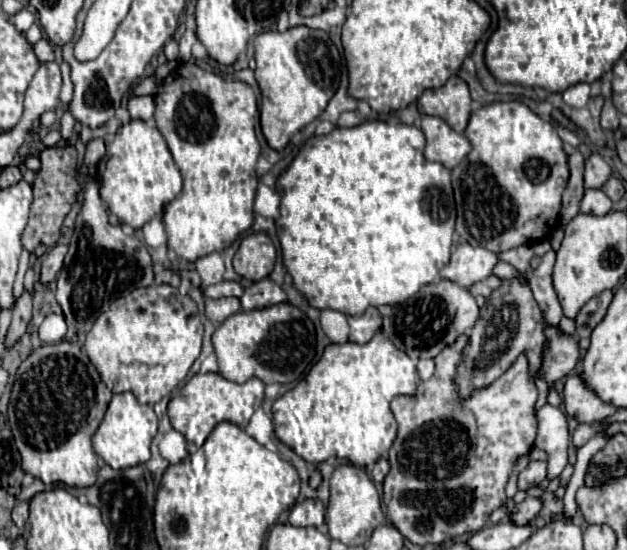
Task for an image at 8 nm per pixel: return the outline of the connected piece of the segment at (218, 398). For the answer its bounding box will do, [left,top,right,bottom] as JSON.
[168,373,264,447]

